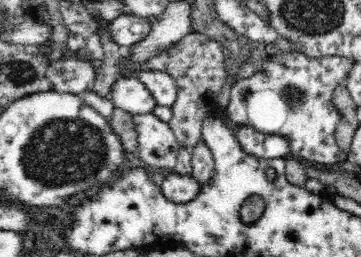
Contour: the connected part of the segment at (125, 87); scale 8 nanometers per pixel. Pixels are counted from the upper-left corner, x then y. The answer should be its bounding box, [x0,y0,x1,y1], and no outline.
[109,76,157,115]

